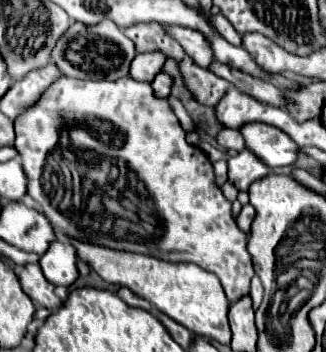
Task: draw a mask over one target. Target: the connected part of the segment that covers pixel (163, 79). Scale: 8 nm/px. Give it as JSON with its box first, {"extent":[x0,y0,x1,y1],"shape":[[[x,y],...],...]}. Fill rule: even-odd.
{"extent":[151,73,171,97],"shape":[[[159,73],[159,75],[153,79],[151,87],[153,87],[153,93],[155,93],[157,97],[167,97],[167,95],[169,95],[169,89],[171,89],[171,77],[165,75],[165,73]]]}

